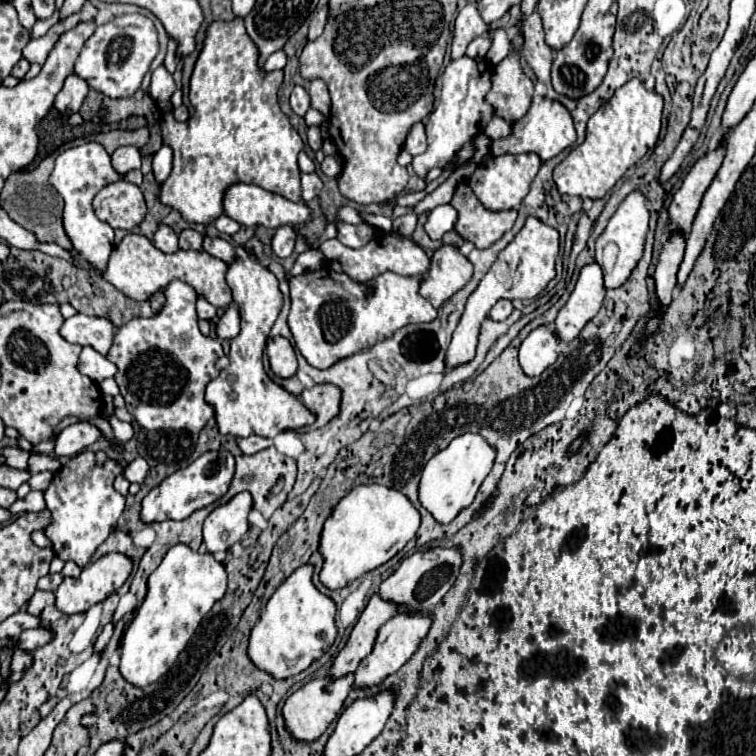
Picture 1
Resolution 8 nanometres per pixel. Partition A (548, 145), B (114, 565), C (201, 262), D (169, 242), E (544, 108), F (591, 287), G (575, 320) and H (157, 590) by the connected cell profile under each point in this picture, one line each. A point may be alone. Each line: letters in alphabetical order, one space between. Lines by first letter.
A E
B
C
D
F G
H

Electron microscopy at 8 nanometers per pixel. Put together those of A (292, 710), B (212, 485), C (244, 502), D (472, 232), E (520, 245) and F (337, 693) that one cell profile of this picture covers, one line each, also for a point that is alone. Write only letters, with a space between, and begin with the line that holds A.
A F
B
C
D
E

